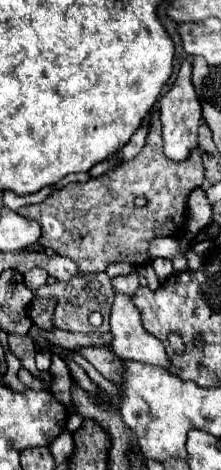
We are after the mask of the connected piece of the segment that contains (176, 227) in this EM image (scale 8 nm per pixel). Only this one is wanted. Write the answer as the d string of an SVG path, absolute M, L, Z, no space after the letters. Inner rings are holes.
M151 110L145 122L149 134L143 150L129 162L121 162L117 168L105 172L103 176L95 178L95 184L91 180L87 182L77 182L77 184L67 184L61 190L55 190L49 194L41 204L25 206L19 210L21 216L37 220L41 224L41 240L39 244L43 248L51 248L59 256L71 258L81 274L93 274L93 272L105 272L109 264L115 262L129 262L135 268L143 268L151 262L149 256L149 244L151 240L159 236L171 236L175 240L185 236L185 226L187 226L187 200L195 188L199 188L205 180L201 156L203 150L197 146L193 152L187 156L183 162L173 162L163 154L161 148L161 122L159 122L159 112ZM145 196L147 204L145 206L135 206L135 198Z

